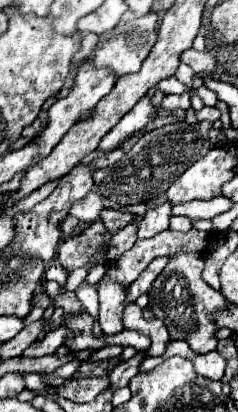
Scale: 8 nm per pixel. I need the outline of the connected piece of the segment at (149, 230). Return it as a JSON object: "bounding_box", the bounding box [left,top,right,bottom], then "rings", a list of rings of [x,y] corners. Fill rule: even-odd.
{"bounding_box":[138,200,172,238],"rings":[[[166,200],[164,204],[156,206],[156,208],[148,208],[146,214],[140,220],[140,228],[138,228],[138,238],[152,238],[158,232],[168,228],[168,218],[172,214],[172,204]]]}

